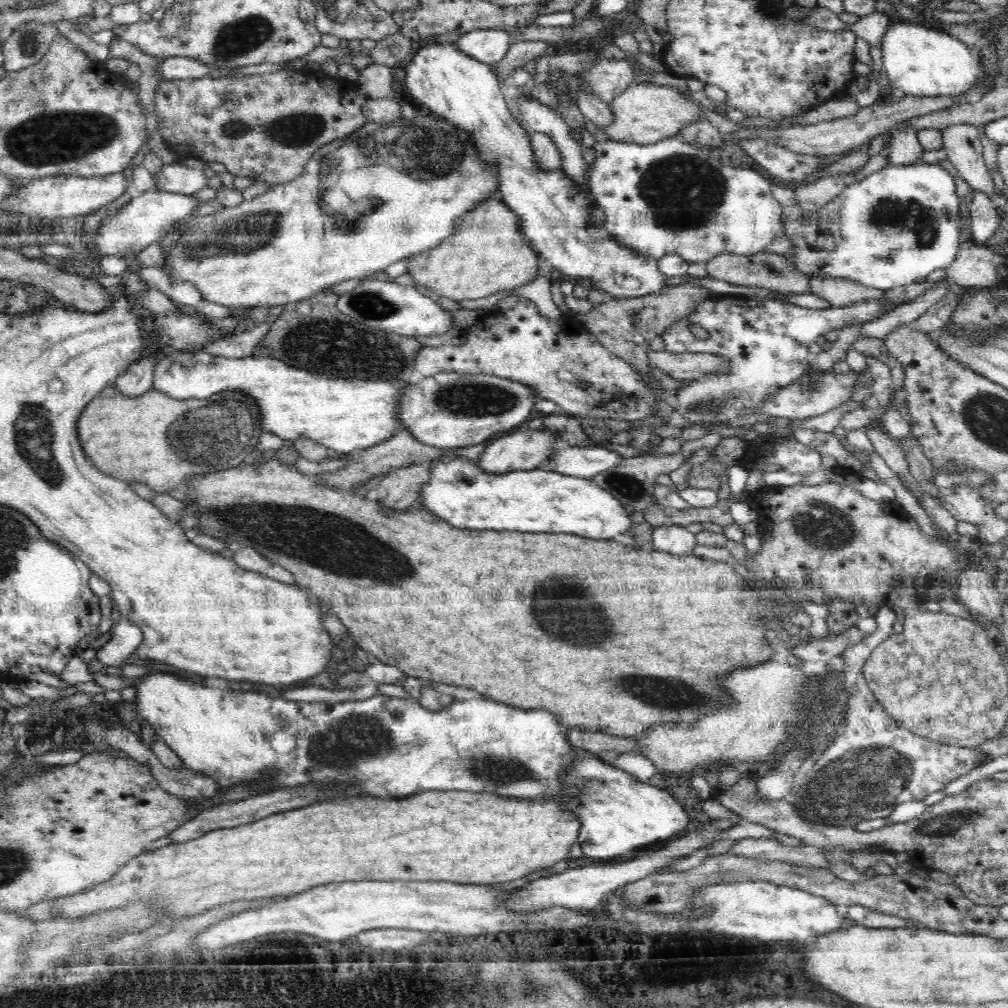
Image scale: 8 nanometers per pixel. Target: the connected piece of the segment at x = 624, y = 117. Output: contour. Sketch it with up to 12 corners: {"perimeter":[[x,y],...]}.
{"perimeter":[[634,82],[608,102],[614,142],[656,144],[704,118],[680,90]]}

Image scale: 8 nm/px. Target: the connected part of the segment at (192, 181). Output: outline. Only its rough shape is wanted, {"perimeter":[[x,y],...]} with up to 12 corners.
{"perimeter":[[162,165],[154,188],[192,195],[208,186],[202,169]]}

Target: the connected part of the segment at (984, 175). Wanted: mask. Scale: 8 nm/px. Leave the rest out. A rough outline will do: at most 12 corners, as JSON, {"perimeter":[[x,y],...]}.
{"perimeter":[[972,124],[942,129],[944,152],[971,191],[994,196],[983,133]]}

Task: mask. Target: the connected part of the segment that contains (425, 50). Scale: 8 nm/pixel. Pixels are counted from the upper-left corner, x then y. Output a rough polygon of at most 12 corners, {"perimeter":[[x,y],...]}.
{"perimeter":[[432,43],[405,66],[466,130],[549,268],[614,299],[666,287],[590,191],[542,170],[490,65]]}

